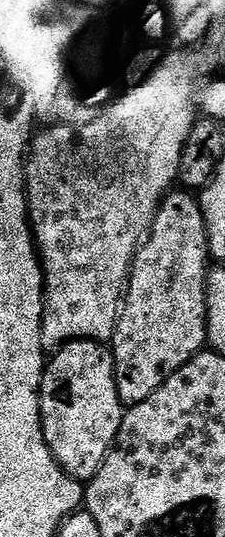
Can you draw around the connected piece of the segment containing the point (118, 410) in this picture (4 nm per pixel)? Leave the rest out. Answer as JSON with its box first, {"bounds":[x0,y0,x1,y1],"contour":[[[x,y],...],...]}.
{"bounds":[39,341,125,483],"contour":[[[68,341],[55,358],[46,362],[43,382],[39,388],[39,414],[43,420],[43,434],[55,461],[75,481],[86,483],[94,479],[115,446],[123,422],[125,406],[117,395],[115,354],[98,341]]]}

